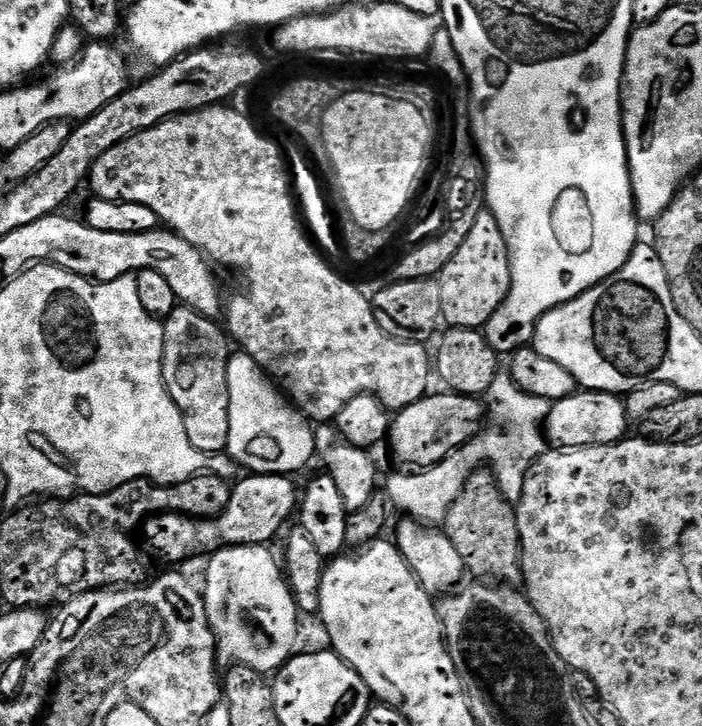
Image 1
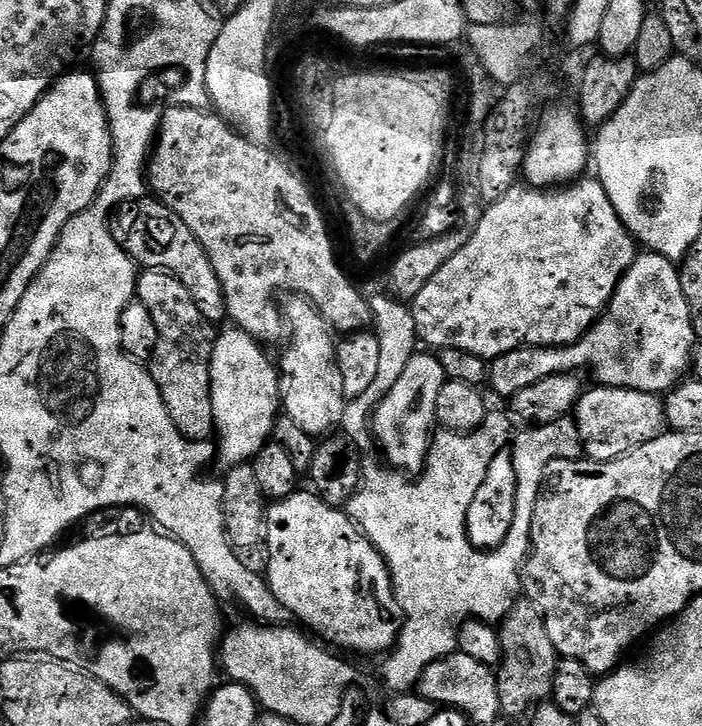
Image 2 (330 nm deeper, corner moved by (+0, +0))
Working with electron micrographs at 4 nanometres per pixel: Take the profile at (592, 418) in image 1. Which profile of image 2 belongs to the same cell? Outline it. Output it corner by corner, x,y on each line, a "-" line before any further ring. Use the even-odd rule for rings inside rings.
592,386
574,409
576,433
589,460
616,460
665,431
664,402
655,392

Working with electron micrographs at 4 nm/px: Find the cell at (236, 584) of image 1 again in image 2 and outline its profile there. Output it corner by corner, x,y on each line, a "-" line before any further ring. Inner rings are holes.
228,326
216,337
212,355
212,405
216,419
214,436
220,439
218,460
224,466
255,460
265,444
273,439
282,412
281,373
274,360
263,351
267,352
259,340
235,326

